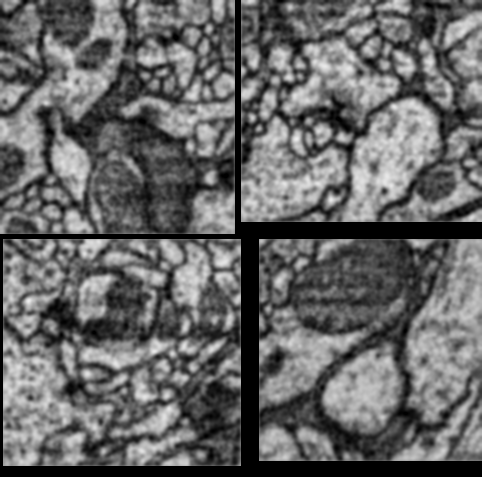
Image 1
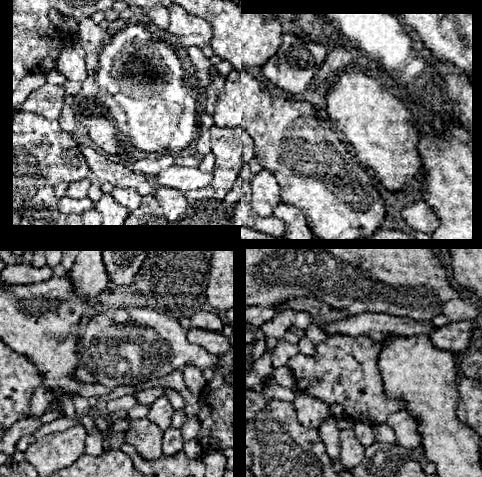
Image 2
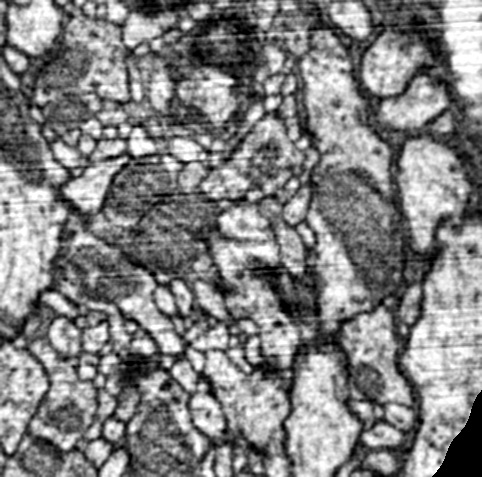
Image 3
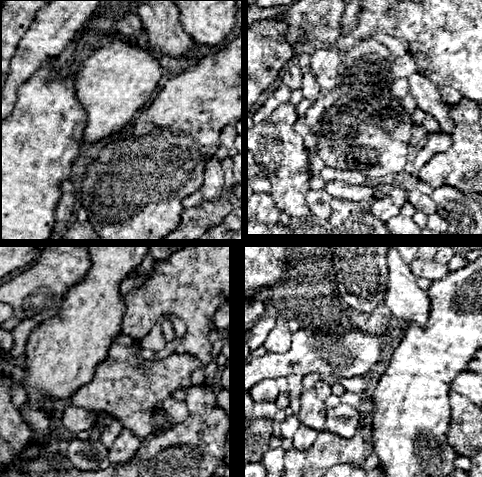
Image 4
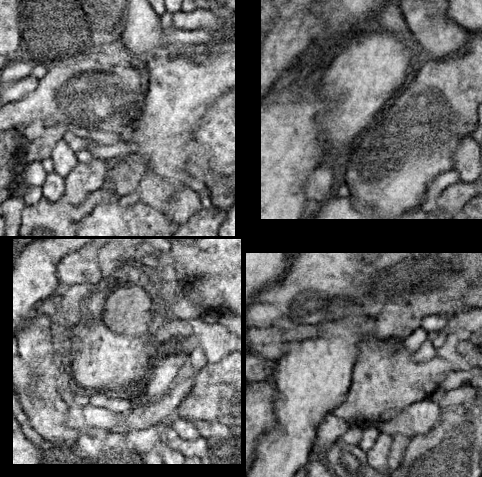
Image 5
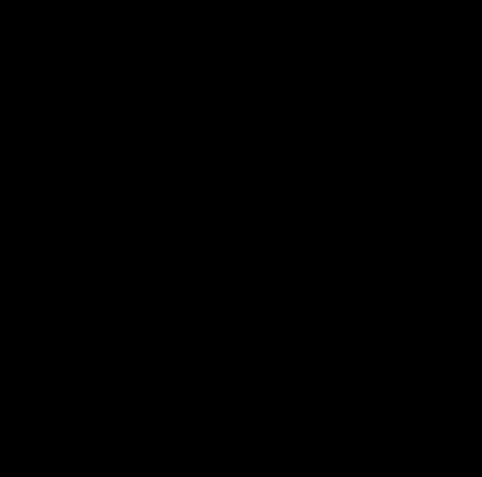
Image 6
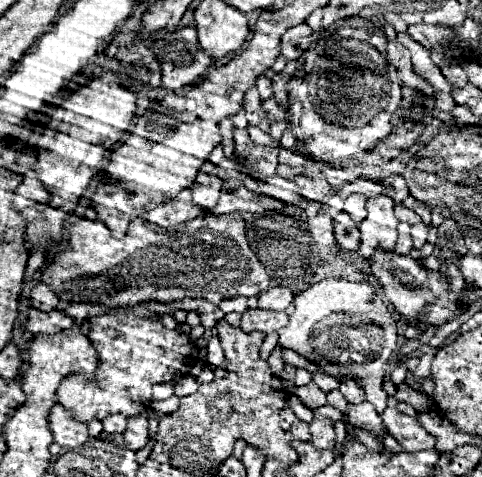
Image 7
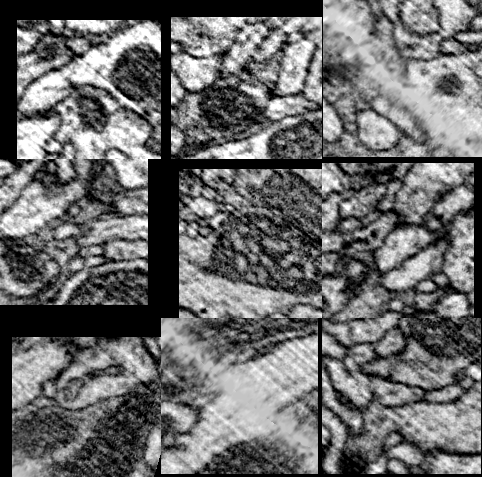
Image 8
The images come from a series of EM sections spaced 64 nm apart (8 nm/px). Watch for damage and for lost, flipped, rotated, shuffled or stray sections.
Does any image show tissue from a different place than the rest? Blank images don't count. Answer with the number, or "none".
8

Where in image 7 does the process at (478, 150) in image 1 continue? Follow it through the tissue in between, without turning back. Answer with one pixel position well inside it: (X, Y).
(51, 324)

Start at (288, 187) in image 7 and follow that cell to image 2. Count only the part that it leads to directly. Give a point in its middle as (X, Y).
(186, 180)

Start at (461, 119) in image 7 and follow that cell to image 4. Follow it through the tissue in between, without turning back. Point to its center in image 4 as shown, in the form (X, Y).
(425, 93)

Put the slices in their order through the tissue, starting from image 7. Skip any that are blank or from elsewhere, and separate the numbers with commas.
7, 2, 5, 3, 4, 1

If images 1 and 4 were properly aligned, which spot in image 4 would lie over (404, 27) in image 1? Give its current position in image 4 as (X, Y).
(81, 454)

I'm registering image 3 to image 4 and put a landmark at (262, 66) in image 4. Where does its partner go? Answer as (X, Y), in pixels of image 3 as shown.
(319, 89)

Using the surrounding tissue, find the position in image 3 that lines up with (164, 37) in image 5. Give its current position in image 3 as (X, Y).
(74, 180)

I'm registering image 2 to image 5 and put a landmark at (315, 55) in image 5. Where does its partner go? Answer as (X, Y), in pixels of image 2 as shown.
(416, 89)

